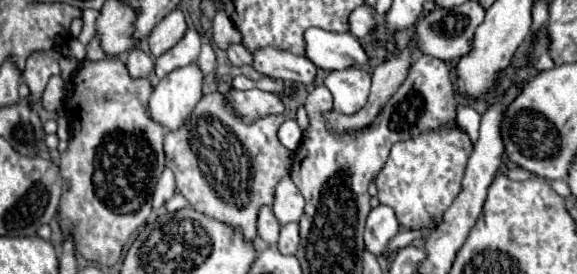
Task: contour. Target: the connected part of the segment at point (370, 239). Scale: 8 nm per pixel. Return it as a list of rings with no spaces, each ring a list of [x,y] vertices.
[[[388,205],[374,207],[366,219],[366,229],[364,229],[366,249],[372,251],[376,257],[384,255],[388,251],[390,239],[398,233],[398,229],[400,229],[400,223],[392,207]]]

